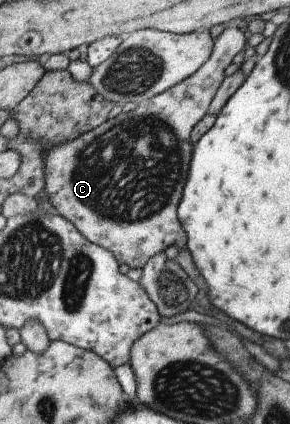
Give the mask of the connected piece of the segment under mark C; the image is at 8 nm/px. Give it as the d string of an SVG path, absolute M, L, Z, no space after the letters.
M225 28L214 42L209 59L185 80L139 104L133 111L121 112L89 133L44 153L44 189L57 213L68 219L85 239L110 251L120 264L141 269L153 256L164 253L171 245L179 245L181 251L187 249L187 237L177 219L177 205L189 171L189 151L194 147L190 135L208 113L211 100L225 79L225 68L247 45L248 34L243 33L243 28Z

